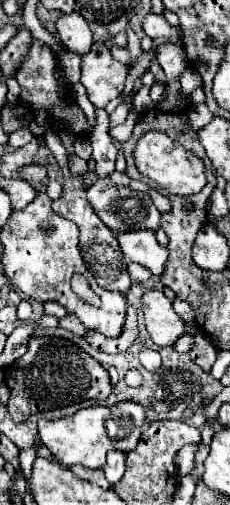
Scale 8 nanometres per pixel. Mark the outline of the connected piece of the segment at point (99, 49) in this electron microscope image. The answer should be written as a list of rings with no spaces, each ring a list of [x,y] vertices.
[[[93,43],[91,51],[81,57],[81,83],[95,109],[105,109],[109,101],[121,95],[127,67],[113,59],[105,43]]]

